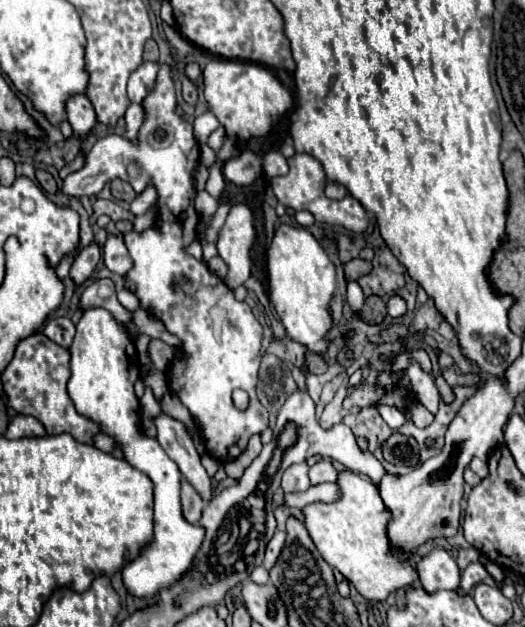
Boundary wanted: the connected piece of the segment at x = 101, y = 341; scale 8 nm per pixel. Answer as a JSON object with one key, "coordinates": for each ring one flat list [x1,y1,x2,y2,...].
{"coordinates":[[88,307,76,325,74,343,70,347,70,369,72,377,68,381,68,395,74,407,100,423,106,435,112,435,122,443,126,461,138,471,146,473,154,483,154,541,142,549,140,557,126,563,122,577,126,589,136,597,156,595,158,589,170,587,178,581,192,565,196,551,202,545,204,529,190,525,182,517,180,509,180,481,182,473,178,465,164,453,156,439,148,439,138,433,140,405,134,395,134,383,140,379,140,361,136,355,136,345,126,333,126,327,106,309]]}

